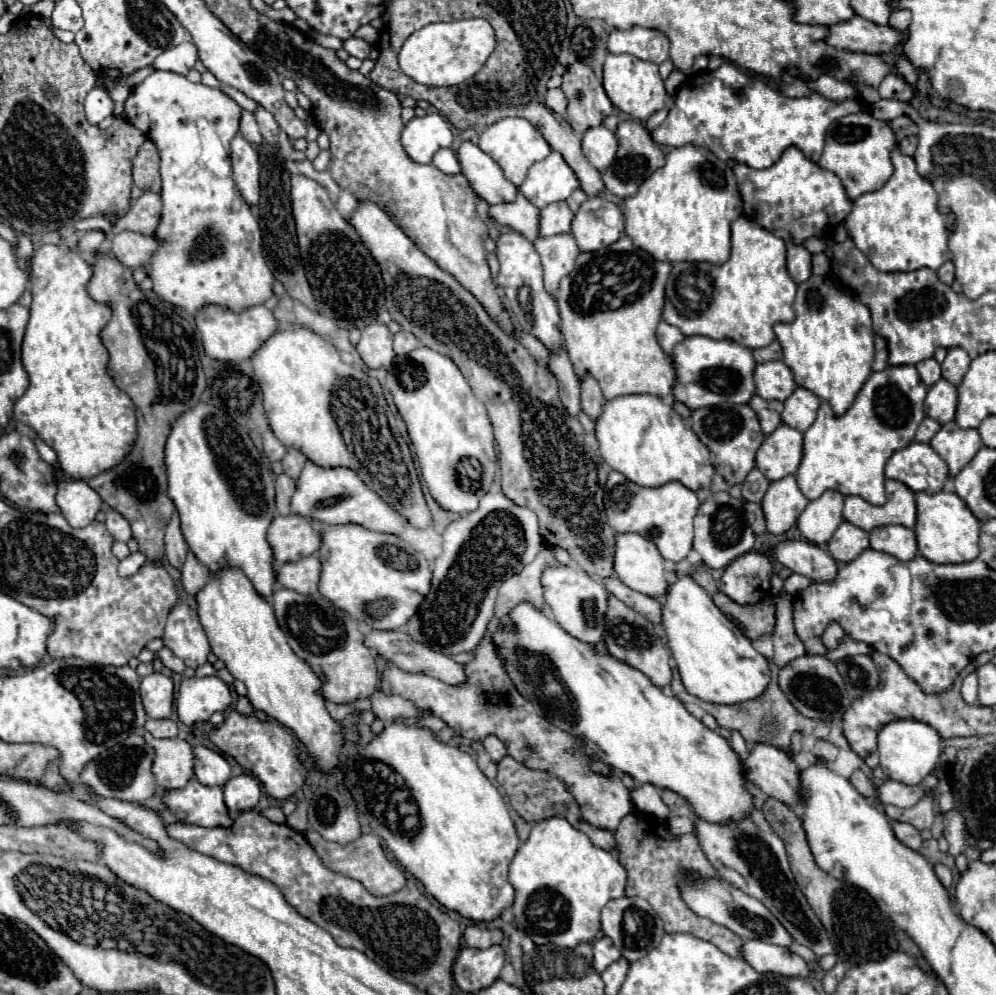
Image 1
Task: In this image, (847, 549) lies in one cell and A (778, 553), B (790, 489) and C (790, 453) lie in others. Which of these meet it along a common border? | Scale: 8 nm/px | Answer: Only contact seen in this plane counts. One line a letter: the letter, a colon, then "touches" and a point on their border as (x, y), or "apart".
A: touches (832, 556)
B: apart
C: apart

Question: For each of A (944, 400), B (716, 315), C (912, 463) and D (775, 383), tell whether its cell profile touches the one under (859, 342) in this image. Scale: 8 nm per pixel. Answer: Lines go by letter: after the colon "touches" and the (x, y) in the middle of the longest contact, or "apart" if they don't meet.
A: apart
B: touches (794, 313)
C: apart
D: touches (791, 372)

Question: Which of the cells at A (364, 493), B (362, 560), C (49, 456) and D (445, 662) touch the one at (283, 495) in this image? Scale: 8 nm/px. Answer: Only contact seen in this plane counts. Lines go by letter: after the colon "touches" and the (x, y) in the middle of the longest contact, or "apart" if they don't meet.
A: touches (292, 496)
B: apart
C: apart
D: apart

